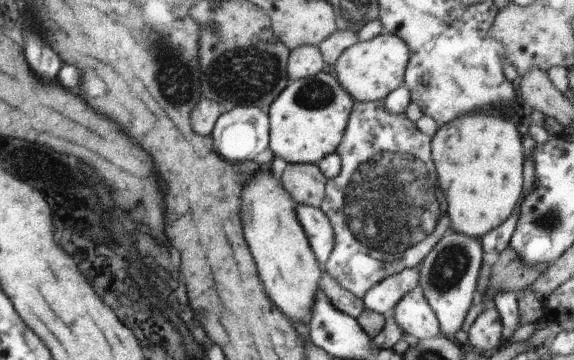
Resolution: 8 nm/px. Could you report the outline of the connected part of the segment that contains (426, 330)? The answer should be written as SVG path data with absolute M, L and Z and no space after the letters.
M420 288L403 294L390 315L402 333L414 336L417 340L433 338L441 333L437 315Z

